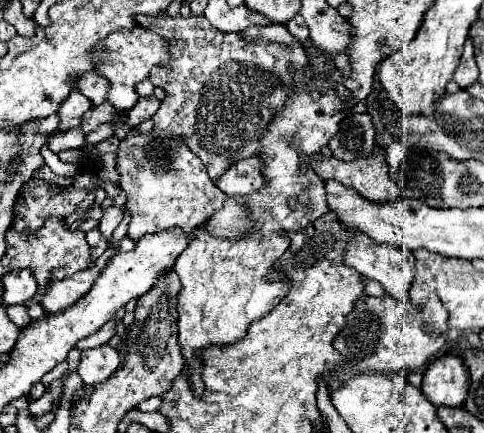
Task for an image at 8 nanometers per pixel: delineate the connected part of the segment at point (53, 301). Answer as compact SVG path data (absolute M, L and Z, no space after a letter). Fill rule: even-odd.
M107 249L107 253L103 253L91 269L79 271L61 281L51 281L45 289L45 293L41 295L39 305L47 313L57 313L61 309L67 309L69 305L73 305L79 297L83 297L89 291L89 287L93 285L93 281L97 279L97 275L101 273L101 269L105 267L105 263L109 261L111 255L113 255L113 249Z

